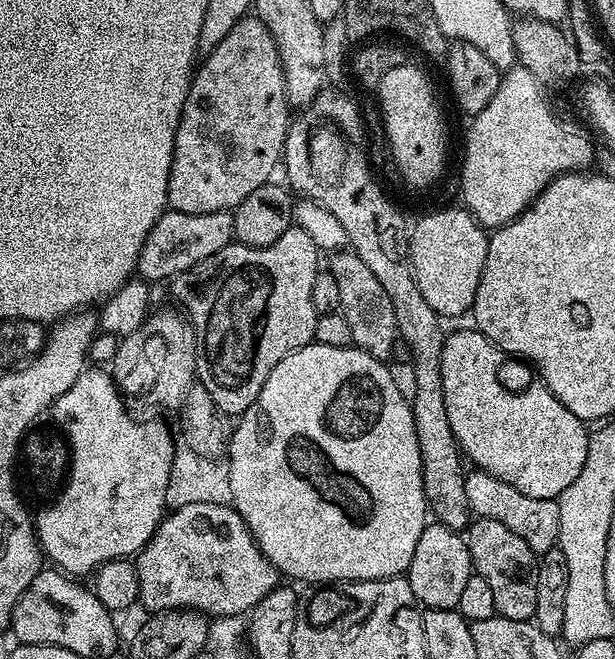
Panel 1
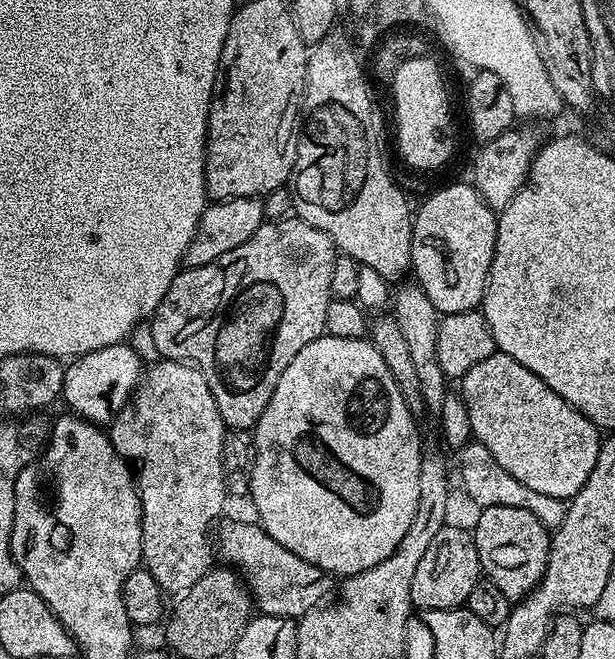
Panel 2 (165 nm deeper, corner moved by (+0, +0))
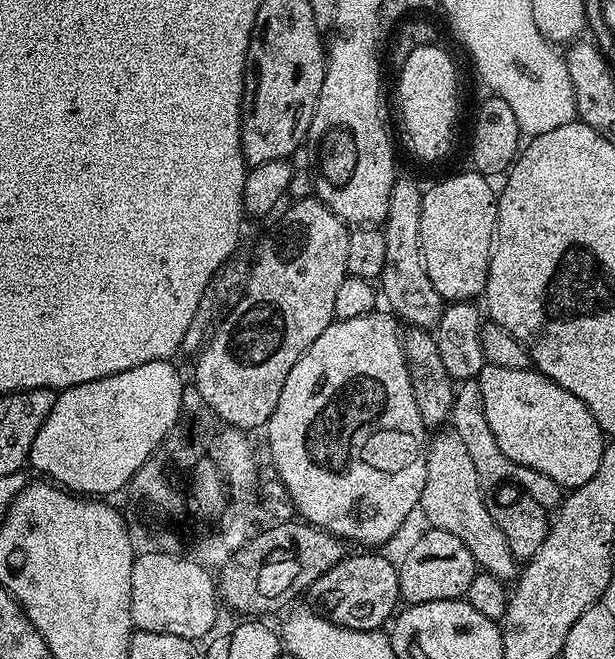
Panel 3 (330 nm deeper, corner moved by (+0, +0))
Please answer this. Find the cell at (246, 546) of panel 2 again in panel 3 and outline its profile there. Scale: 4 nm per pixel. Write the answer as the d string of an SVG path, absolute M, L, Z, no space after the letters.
M375 551L361 552L364 552L361 556L346 555L326 570L309 585L306 596L313 600L311 603L315 611L327 616L332 623L363 632L375 632L383 629L393 619L397 611L396 604L401 603L400 573L395 563L391 564L384 556L375 556L372 553Z

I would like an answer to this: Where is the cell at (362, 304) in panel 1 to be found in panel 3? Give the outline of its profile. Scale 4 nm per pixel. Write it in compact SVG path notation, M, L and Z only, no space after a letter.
M455 434L447 435L436 436L433 440L431 437L427 441L426 486L422 486L419 511L424 511L428 528L446 530L446 534L459 538L483 571L494 574L499 580L511 581L517 575L518 561L512 556L506 534L502 534L498 522L494 522L489 501L484 501L485 489L466 445Z

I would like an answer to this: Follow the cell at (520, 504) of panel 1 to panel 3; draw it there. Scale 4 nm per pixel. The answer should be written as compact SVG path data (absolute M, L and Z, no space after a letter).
M475 379L463 381L455 389L455 400L450 417L451 426L451 431L466 445L470 459L474 462L474 470L478 470L481 485L517 484L523 495L534 498L534 502L538 502L538 506L549 510L559 509L560 505L564 503L565 489L561 488L558 482L554 482L554 478L533 468L510 462L510 458L506 458L506 454L502 454L502 450L498 450L498 442L494 442L494 434L490 434L490 422L486 422L486 406L482 398L482 390Z

